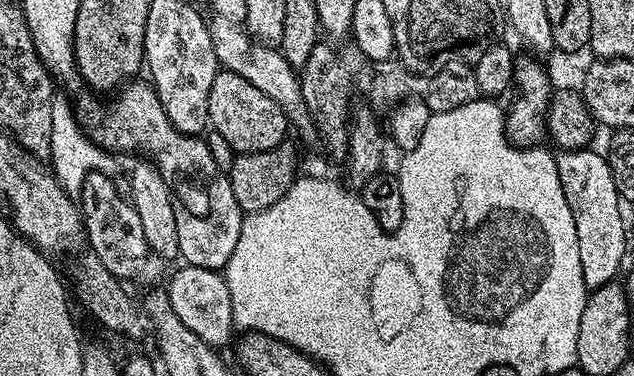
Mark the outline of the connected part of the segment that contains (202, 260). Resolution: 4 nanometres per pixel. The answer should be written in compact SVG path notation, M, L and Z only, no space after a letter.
M131 80L118 91L115 103L107 110L103 118L103 110L95 98L83 98L77 102L77 117L89 131L92 142L98 142L108 151L139 150L143 149L144 155L149 156L157 169L163 173L165 180L171 185L171 194L175 198L175 211L177 212L177 232L179 252L184 263L200 266L201 268L218 271L226 267L231 248L237 244L243 227L244 212L237 204L237 196L233 196L230 177L213 160L213 152L209 152L206 141L193 134L182 134L169 120L161 100L157 96L154 85L146 81Z

